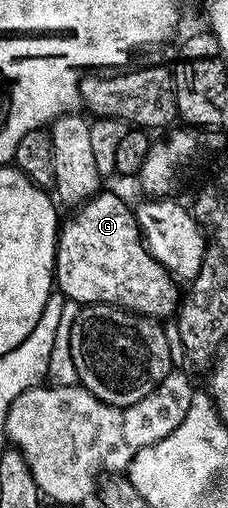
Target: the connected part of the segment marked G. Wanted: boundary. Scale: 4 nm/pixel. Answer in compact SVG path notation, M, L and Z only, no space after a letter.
M100 190L86 204L82 205L80 212L83 212L80 216L71 216L68 220L66 217L62 221L59 230L59 243L55 246L55 284L58 291L62 292L66 299L75 300L81 306L88 304L118 304L120 308L137 312L140 316L150 316L152 318L164 318L163 316L174 317L181 303L181 288L180 292L178 288L180 285L177 283L176 277L167 271L167 267L156 256L152 256L151 251L143 243L143 233L139 231L139 223L135 217L135 208L132 205L127 205L117 193Z

